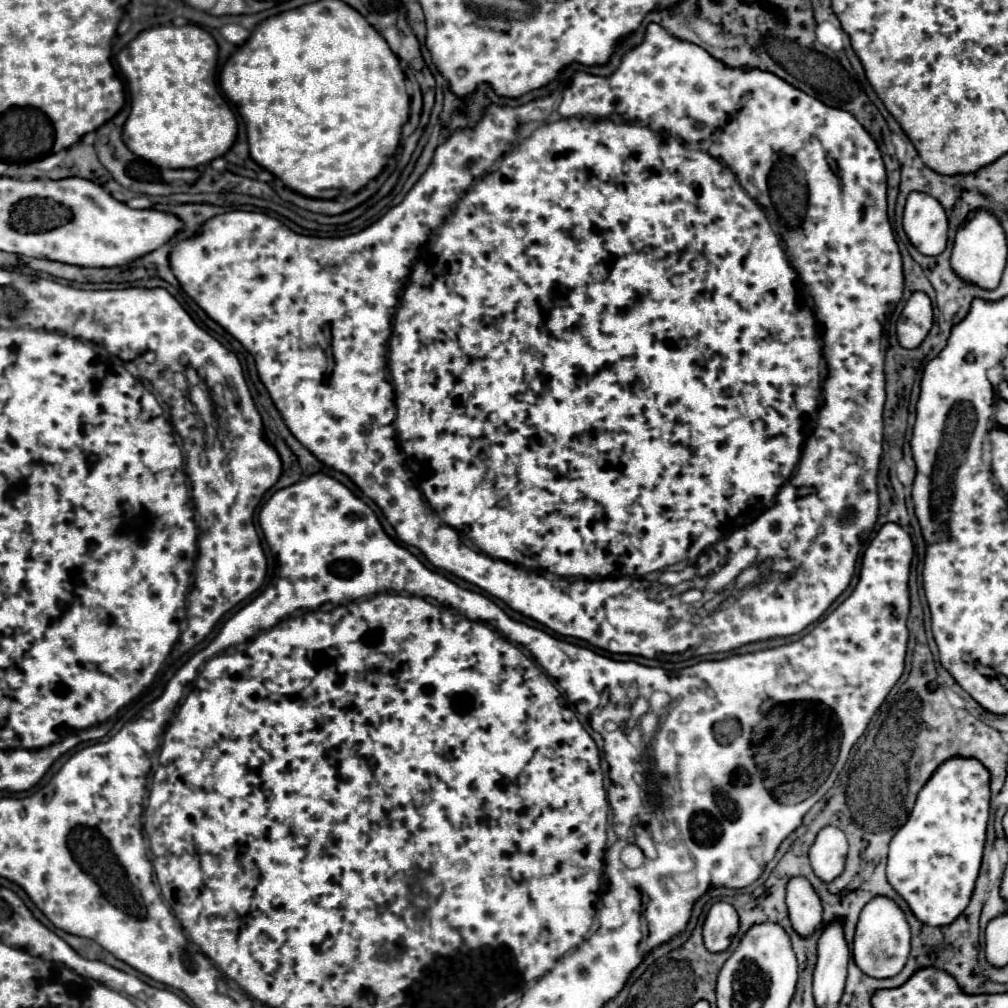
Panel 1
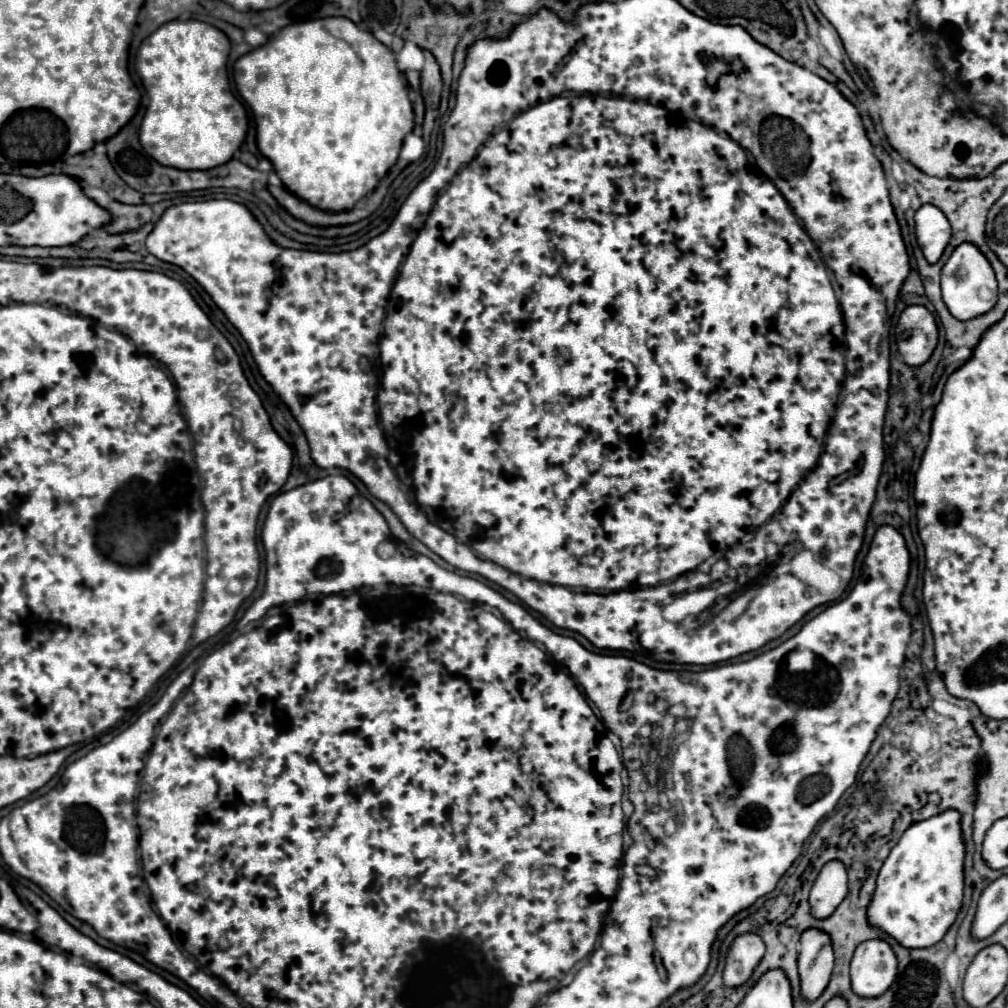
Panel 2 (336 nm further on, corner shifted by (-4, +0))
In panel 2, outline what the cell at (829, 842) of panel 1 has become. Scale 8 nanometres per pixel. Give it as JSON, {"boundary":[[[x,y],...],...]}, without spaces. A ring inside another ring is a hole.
{"boundary":[[[837,859],[825,863],[819,877],[813,883],[809,903],[815,917],[829,917],[847,895],[847,871]]]}

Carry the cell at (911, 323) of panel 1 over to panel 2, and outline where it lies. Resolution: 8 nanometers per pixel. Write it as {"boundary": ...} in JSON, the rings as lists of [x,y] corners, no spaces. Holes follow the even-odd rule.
{"boundary":[[[923,305],[907,307],[899,317],[895,335],[903,361],[911,367],[923,365],[937,345],[937,323],[933,313]]]}

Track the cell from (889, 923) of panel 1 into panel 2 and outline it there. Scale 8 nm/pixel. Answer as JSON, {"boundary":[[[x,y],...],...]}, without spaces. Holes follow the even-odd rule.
{"boundary":[[[869,939],[857,945],[851,959],[851,985],[861,997],[885,993],[897,977],[897,955],[883,939]]]}

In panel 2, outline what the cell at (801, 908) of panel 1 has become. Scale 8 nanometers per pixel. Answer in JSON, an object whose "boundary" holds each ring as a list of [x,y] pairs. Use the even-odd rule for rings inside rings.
{"boundary":[[[809,927],[801,933],[801,953],[799,953],[799,975],[801,975],[801,995],[809,1001],[817,999],[829,983],[833,969],[833,947],[825,931]]]}

